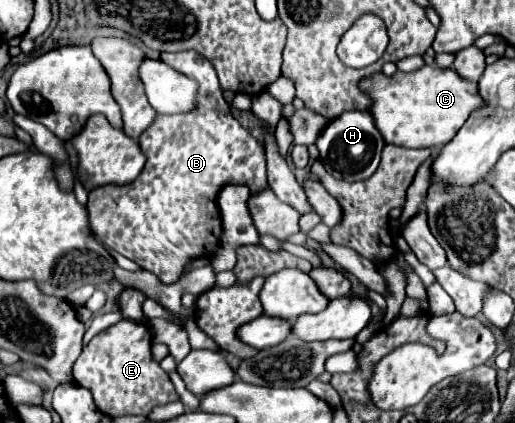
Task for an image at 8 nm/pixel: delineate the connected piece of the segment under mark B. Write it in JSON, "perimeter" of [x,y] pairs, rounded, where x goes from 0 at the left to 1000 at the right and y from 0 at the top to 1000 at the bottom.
{"perimeter":[[[317,123],[313,142],[332,161],[348,165],[351,175],[386,194],[383,255],[336,274],[305,270],[305,284],[297,284],[297,293],[270,326],[274,355],[285,369],[285,388],[270,411],[270,421],[243,440],[208,435],[177,449],[169,501],[173,501],[177,544],[212,586],[247,605],[278,638],[305,648],[313,667],[332,671],[348,662],[367,615],[386,605],[414,605],[429,582],[433,534],[429,534],[429,506],[417,473],[421,468],[417,454],[429,454],[441,435],[476,435],[491,459],[503,459],[522,444],[522,430],[518,430],[515,345],[507,331],[491,326],[487,312],[449,274],[445,246],[433,232],[421,175],[414,170],[406,142],[383,132],[383,123],[340,123],[340,128]]]}

